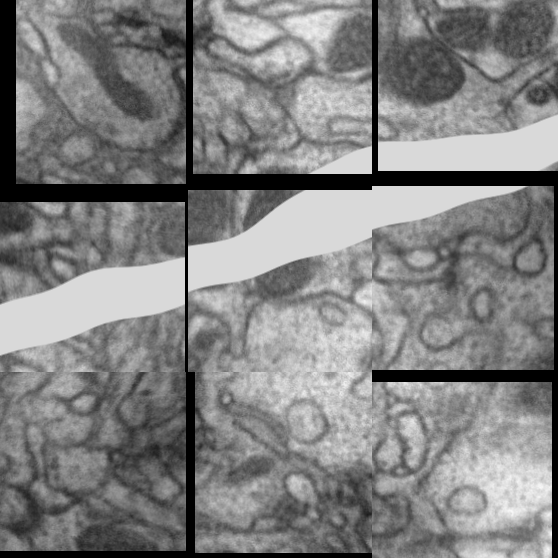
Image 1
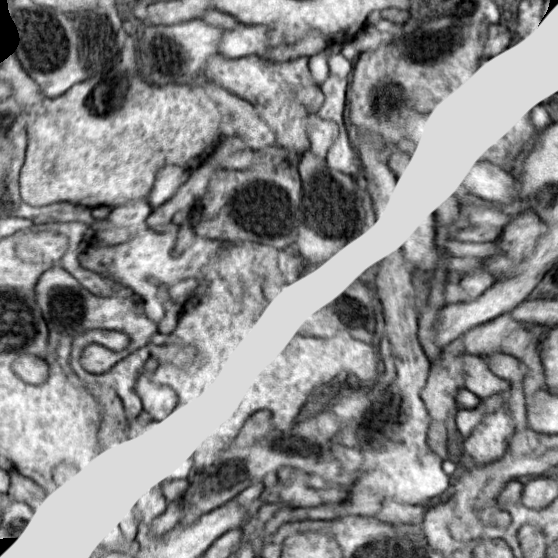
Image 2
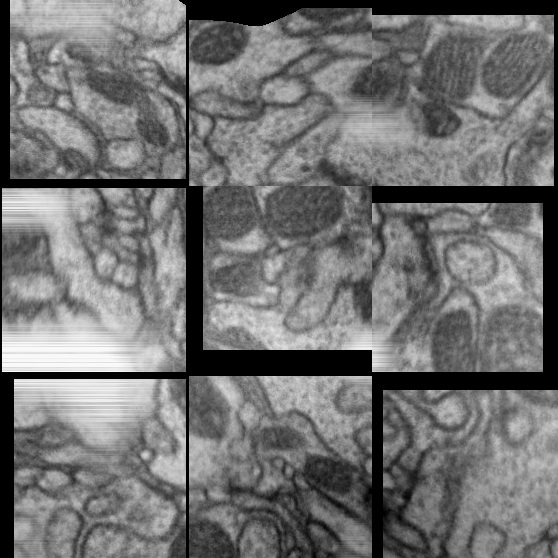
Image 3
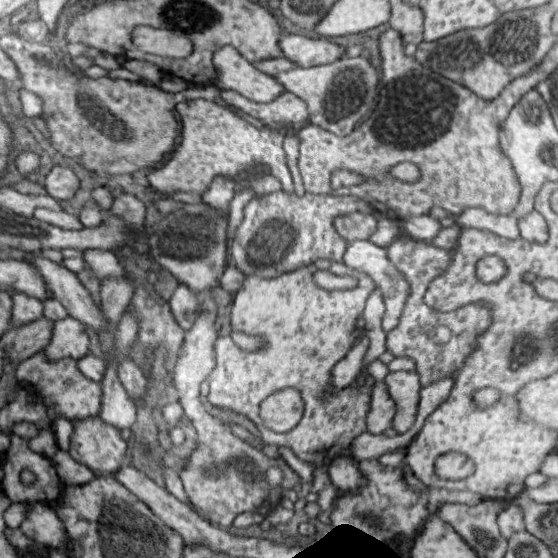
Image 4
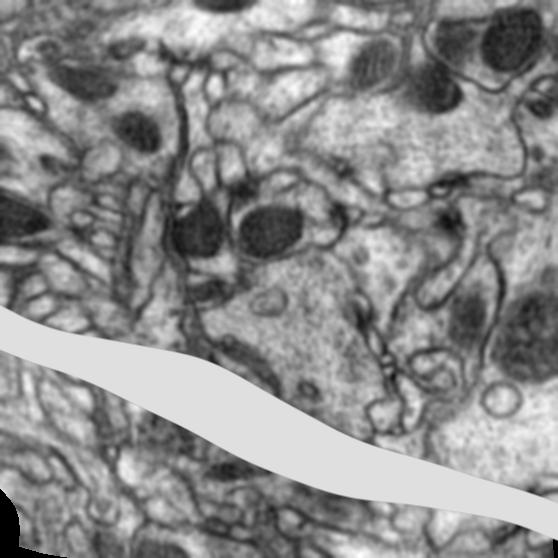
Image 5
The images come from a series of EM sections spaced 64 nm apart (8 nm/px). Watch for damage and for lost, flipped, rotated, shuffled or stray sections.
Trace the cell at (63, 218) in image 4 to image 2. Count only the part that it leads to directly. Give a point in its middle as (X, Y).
(496, 265)

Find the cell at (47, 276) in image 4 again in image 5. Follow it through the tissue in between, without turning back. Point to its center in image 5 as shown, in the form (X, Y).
(109, 318)

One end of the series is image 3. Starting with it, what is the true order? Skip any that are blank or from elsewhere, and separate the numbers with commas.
3, 2, 5, 1, 4

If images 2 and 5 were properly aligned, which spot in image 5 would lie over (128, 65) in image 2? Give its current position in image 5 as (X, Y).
(418, 69)

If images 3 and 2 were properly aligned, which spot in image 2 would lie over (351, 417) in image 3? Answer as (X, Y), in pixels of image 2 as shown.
(184, 379)

